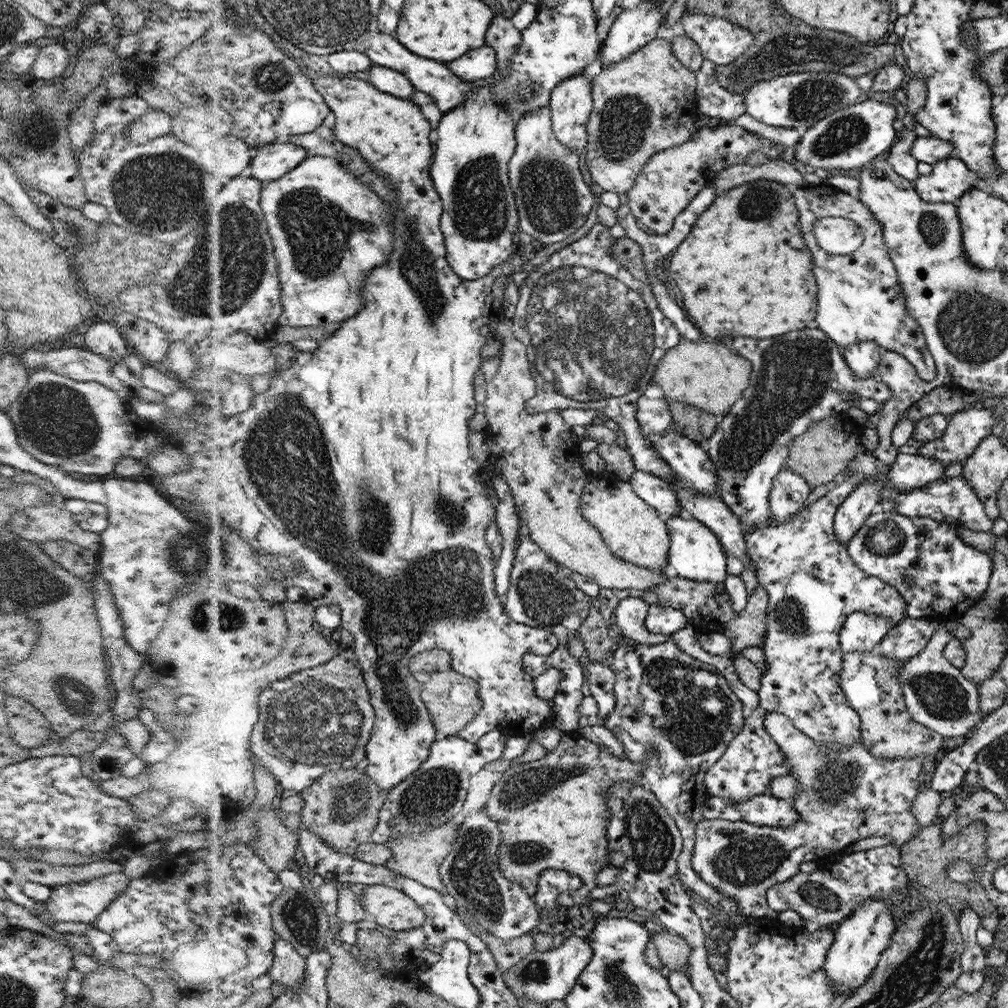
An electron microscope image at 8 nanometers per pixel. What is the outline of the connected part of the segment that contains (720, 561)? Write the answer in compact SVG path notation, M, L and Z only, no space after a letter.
M690 516L670 517L666 518L666 521L671 537L668 566L672 574L694 582L724 584L728 576L726 551L717 534L714 534L714 531L702 521Z

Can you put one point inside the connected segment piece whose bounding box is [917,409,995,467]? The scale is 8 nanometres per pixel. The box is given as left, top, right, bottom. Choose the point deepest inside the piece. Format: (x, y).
(966, 429)

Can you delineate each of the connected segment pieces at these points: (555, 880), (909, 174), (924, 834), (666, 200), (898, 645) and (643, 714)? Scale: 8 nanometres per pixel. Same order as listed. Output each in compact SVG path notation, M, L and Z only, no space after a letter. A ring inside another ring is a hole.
M546 869L540 874L538 890L534 902L543 909L556 908L556 896L566 890L578 890L582 881L575 875L566 871Z
M904 127L901 130L899 141L887 153L887 159L892 163L893 169L912 182L919 177L916 167L920 160L912 151L914 141L918 137L916 131L912 132L912 128L906 130L906 127Z
M981 820L973 826L965 827L950 838L942 836L940 825L930 824L925 830L918 831L906 846L899 847L901 867L924 898L933 903L946 901L952 907L957 921L962 917L962 912L966 907L973 909L980 919L991 914L996 915L998 912L996 906L985 898L985 891L980 882L971 880L959 883L947 876L947 868L951 861L962 860L978 866L985 864L987 834L986 825ZM924 888L928 888L928 890L924 890Z
M737 124L698 128L692 140L684 145L673 146L649 158L636 184L626 193L631 213L644 226L654 230L656 236L668 233L673 229L677 217L705 188L707 182L712 181L721 170L745 163L746 158L759 148L760 140L756 133Z
M906 617L885 634L877 651L897 661L916 657L929 644L929 640L937 632L938 625L938 621Z
M668 638L668 641L655 644L643 645L637 643L629 652L620 656L613 656L614 661L611 669L615 674L614 696L616 706L605 721L601 724L622 743L627 759L632 762L641 762L643 778L660 805L668 812L674 820L678 831L682 835L681 852L677 859L677 875L683 882L686 890L697 892L708 900L716 910L717 914L729 915L729 918L740 916L744 921L750 920L750 915L742 915L737 902L724 896L720 890L706 884L698 873L692 869L693 854L696 850L697 826L703 820L704 804L708 800L708 788L705 783L705 774L718 760L725 750L729 748L730 742L742 730L744 726L744 710L741 700L731 692L726 679L714 669L705 667Z

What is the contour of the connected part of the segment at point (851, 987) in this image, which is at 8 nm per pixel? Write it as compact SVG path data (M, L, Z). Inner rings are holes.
M882 899L868 900L852 917L838 926L836 936L832 939L832 948L825 958L825 971L835 986L835 993L842 998L848 998L868 982L872 970L879 964L880 952L884 953L889 948L890 936L894 934L894 920L889 907Z

